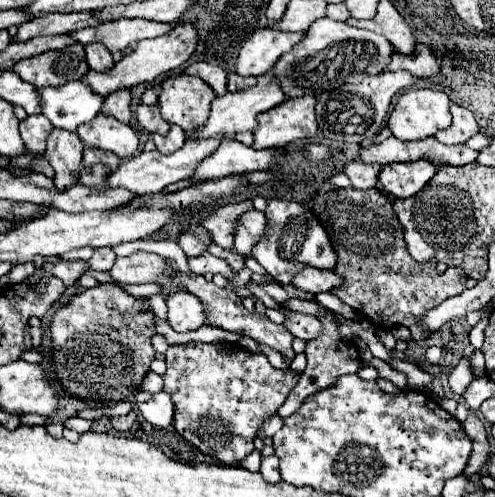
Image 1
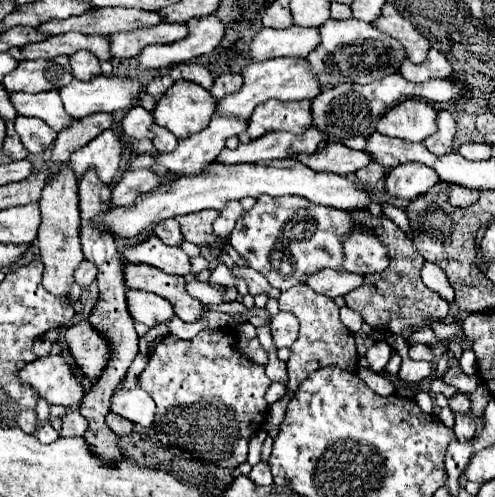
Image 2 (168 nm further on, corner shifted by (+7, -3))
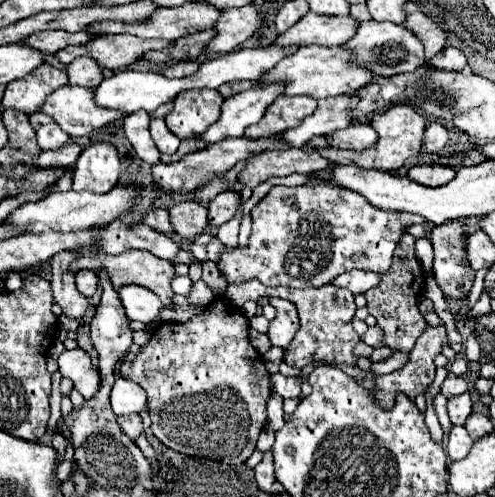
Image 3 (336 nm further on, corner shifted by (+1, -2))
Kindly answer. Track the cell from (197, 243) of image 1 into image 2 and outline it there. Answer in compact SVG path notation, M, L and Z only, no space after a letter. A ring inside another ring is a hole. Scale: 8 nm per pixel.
M172 218L172 220L164 220L164 224L156 224L154 234L168 246L180 246L184 242L182 232L180 232L180 224Z

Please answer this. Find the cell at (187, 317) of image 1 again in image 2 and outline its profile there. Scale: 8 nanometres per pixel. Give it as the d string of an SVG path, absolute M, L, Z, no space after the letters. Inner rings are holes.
M128 290L126 294L128 298L128 312L136 322L142 322L146 326L158 326L168 322L174 312L172 312L172 304L168 304L168 300L150 294L150 292L142 292L142 290Z

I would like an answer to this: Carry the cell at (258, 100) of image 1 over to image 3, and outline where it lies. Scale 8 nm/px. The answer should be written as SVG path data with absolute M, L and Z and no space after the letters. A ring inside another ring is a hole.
M306 45L300 47L296 53L284 57L276 67L270 71L262 73L262 77L256 81L258 87L266 87L272 83L284 85L282 95L308 95L312 99L326 99L326 97L338 97L338 95L348 95L364 87L374 79L370 71L364 67L354 67L348 65L350 53L342 47L318 47L318 45Z

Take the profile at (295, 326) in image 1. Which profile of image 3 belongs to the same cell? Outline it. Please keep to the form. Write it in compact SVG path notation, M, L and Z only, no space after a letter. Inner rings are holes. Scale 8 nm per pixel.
M272 297L270 305L274 305L278 313L276 313L276 319L270 321L268 337L270 337L272 345L286 349L300 327L296 307L290 301L284 301L284 299L278 299L278 297Z

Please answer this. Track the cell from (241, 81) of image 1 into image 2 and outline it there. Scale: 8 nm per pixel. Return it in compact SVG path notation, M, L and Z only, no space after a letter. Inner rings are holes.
M220 74L216 80L214 80L214 86L210 90L210 94L216 98L216 100L222 100L224 96L240 90L242 86L242 76L240 74Z

